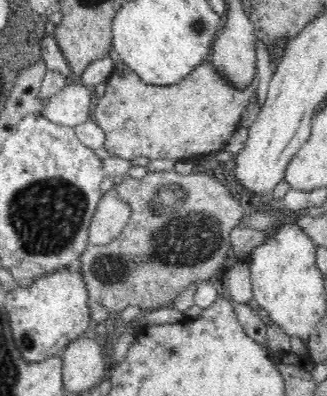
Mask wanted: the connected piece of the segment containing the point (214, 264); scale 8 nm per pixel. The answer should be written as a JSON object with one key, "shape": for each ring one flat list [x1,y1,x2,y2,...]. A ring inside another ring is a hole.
{"shape":[[208,168,182,175,174,170,148,171,145,177,127,177,123,184,115,186,117,196,131,208,132,218,119,234,116,242,124,240,124,248,106,246,87,246,78,262,88,298,101,304,115,314,127,306,138,306,148,312,156,306,166,306,178,294,182,294,188,284,198,280,214,280,222,267,224,258,231,246,230,231,242,226,244,208,238,199,211,175]]}

